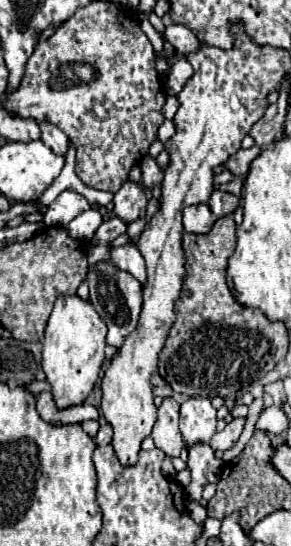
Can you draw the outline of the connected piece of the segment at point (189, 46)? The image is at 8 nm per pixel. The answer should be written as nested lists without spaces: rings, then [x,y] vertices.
[[[170,25],[166,27],[166,33],[164,37],[176,47],[178,53],[182,55],[190,55],[190,53],[196,53],[200,47],[202,47],[202,41],[184,25]]]

